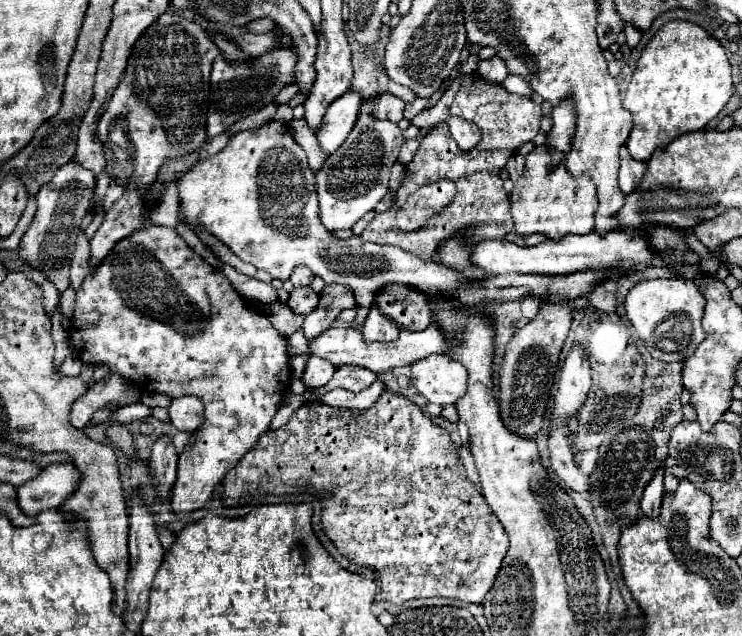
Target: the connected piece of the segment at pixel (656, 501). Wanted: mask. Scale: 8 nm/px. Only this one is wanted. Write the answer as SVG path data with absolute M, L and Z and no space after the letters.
M658 468L652 476L654 480L650 480L644 488L642 500L640 500L640 514L644 516L658 516L660 514L660 502L662 502L662 494L664 494L664 486L662 486L662 468Z

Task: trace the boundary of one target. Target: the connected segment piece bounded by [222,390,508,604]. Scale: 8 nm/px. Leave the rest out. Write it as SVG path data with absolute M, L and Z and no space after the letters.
M384 390L366 410L330 408L326 416L290 418L284 428L262 434L258 446L226 474L222 484L224 504L240 506L248 504L248 496L308 490L324 502L322 528L326 536L342 556L358 566L374 568L382 582L380 594L384 600L402 604L406 600L442 596L482 602L506 556L508 538L482 494L478 494L476 484L468 480L448 430L434 424L412 400L392 390Z

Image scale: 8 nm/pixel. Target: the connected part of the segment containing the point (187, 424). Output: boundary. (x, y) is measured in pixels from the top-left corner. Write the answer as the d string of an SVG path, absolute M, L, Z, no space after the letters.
M180 396L174 398L170 408L170 420L178 430L194 432L204 418L204 404L198 396Z

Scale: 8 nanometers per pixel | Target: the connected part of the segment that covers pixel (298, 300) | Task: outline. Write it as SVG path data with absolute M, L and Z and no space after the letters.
M300 286L290 292L288 306L298 314L308 314L314 310L314 304L318 304L318 294L310 286Z

